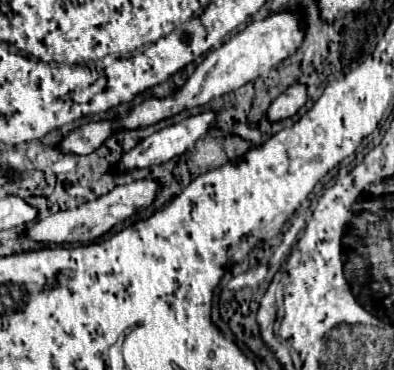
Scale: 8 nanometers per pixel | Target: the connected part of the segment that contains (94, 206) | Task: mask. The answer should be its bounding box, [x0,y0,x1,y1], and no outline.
[29,180,157,244]

